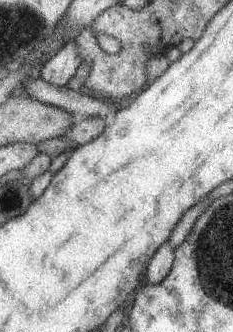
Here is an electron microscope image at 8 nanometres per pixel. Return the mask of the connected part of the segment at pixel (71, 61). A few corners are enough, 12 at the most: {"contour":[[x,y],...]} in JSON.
{"contour":[[70,42],[44,64],[42,76],[66,87],[80,71],[78,45]]}

